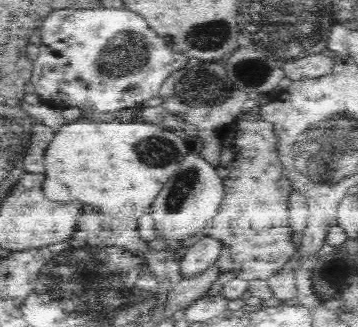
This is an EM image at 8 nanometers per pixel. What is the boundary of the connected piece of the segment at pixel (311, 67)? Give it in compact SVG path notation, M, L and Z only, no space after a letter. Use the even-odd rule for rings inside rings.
M316 53L316 55L307 55L293 61L284 61L282 71L285 77L296 81L302 78L317 78L332 73L334 65L333 58Z

